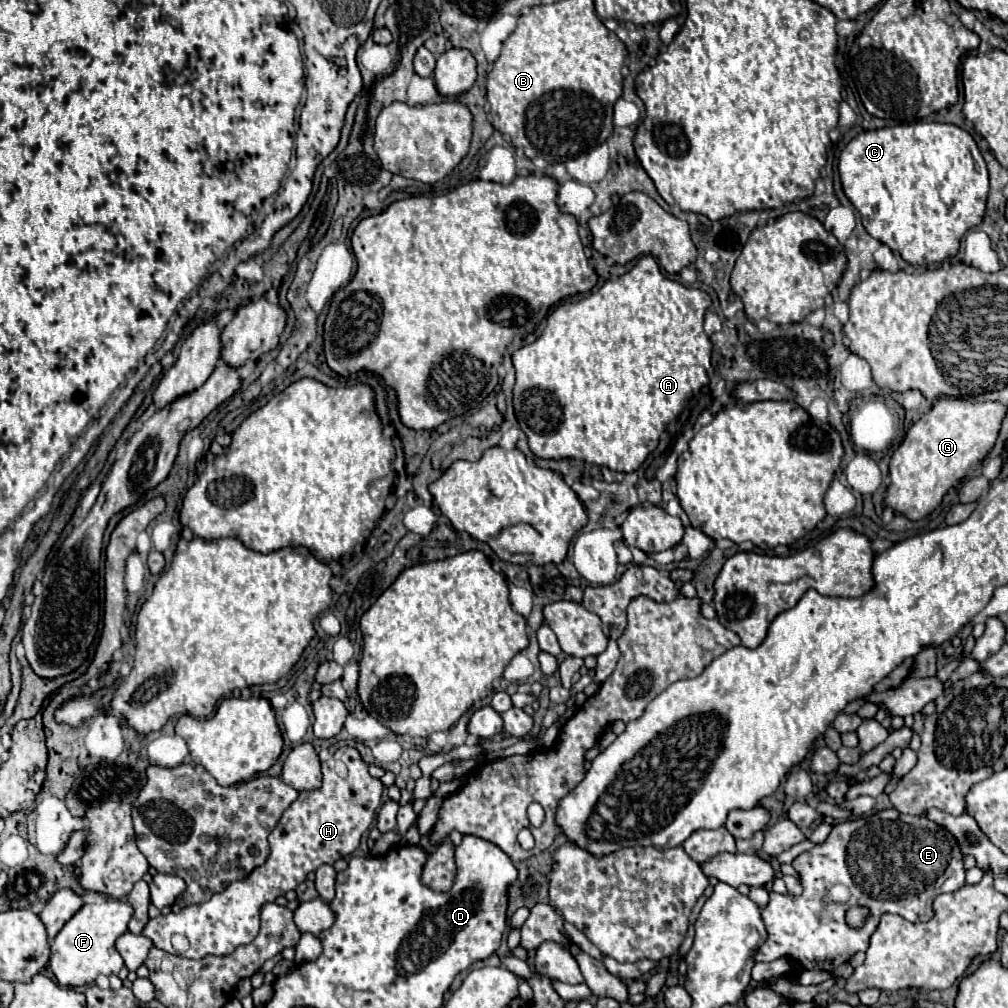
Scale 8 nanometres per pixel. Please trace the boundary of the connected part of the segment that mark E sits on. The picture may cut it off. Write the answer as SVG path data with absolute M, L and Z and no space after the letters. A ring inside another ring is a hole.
M880 811L870 817L836 823L824 843L814 845L810 851L804 851L792 863L804 887L802 895L790 897L790 895L778 895L774 891L770 893L770 903L762 911L768 939L762 943L754 959L774 961L780 957L788 957L794 963L798 963L802 969L822 969L822 971L832 973L838 965L850 961L854 953L868 949L870 935L876 931L880 917L884 913L898 913L910 923L930 921L934 917L934 909L932 909L934 899L942 893L954 893L964 887L966 871L962 863L964 863L964 857L960 853L960 847L956 845L956 839L944 827L932 823L926 817L898 815L898 819L894 821L894 811ZM836 883L842 883L850 889L848 903L834 903L828 899L828 891ZM856 905L868 907L870 913L862 927L852 929L846 923L846 911Z

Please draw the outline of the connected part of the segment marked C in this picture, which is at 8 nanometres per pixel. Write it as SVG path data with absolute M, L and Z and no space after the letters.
M927 120L902 123L894 127L864 131L854 137L840 155L840 179L846 197L862 215L866 231L900 253L904 261L912 265L940 263L954 257L960 247L962 235L980 225L986 199L988 199L988 171L986 161L974 141L974 137L952 123Z

